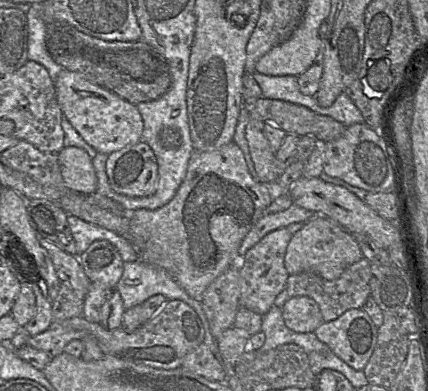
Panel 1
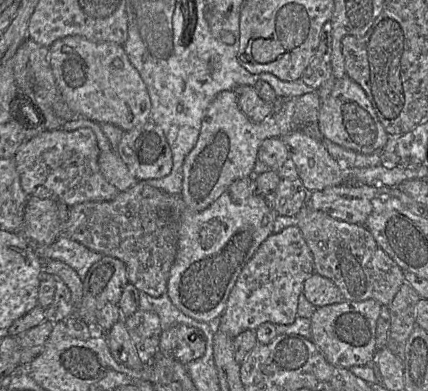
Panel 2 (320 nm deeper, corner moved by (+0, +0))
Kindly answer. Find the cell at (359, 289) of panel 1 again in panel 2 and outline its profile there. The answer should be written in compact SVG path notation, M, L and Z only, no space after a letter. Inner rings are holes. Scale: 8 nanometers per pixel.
M304 205L296 215L300 229L314 260L314 272L330 279L346 301L374 299L389 306L405 282L404 271L377 244L365 225L349 224Z

